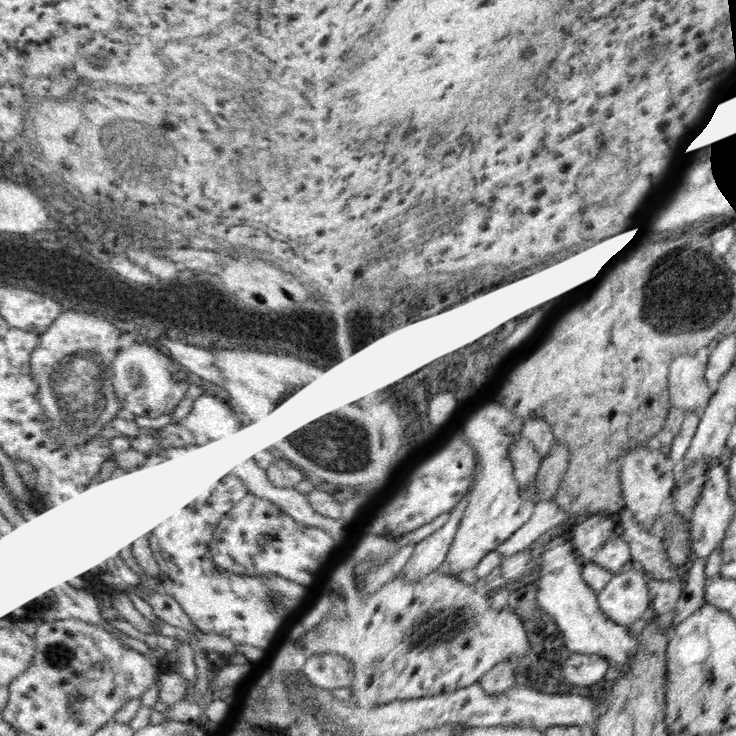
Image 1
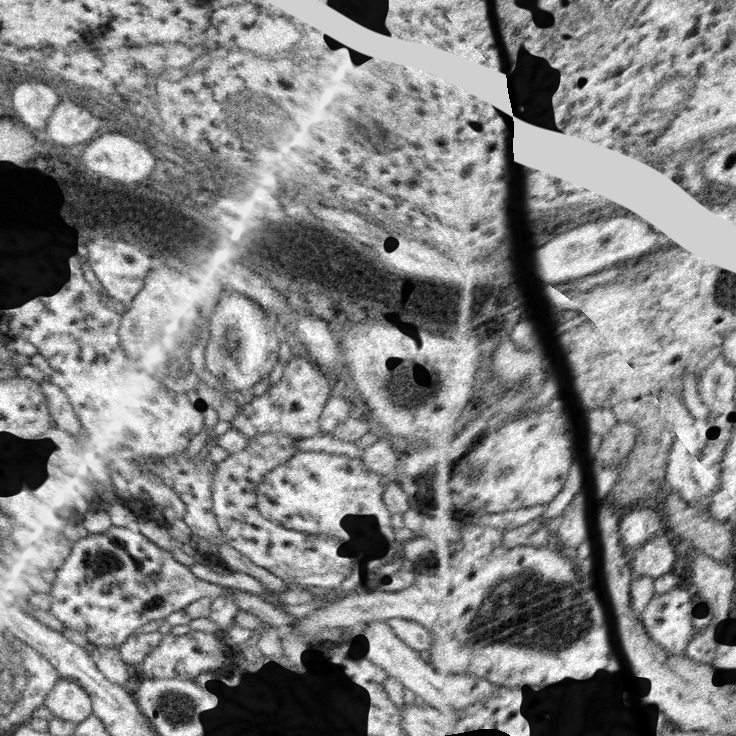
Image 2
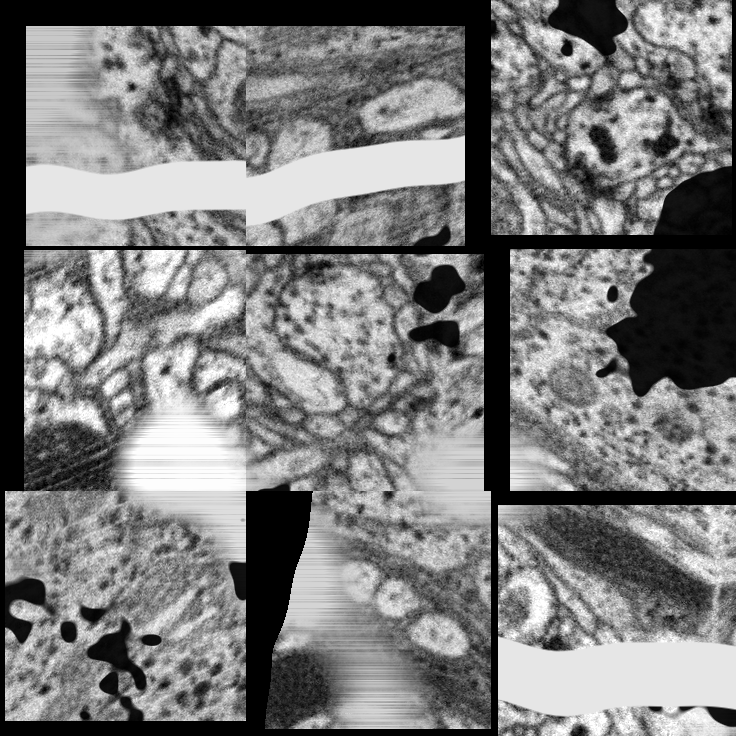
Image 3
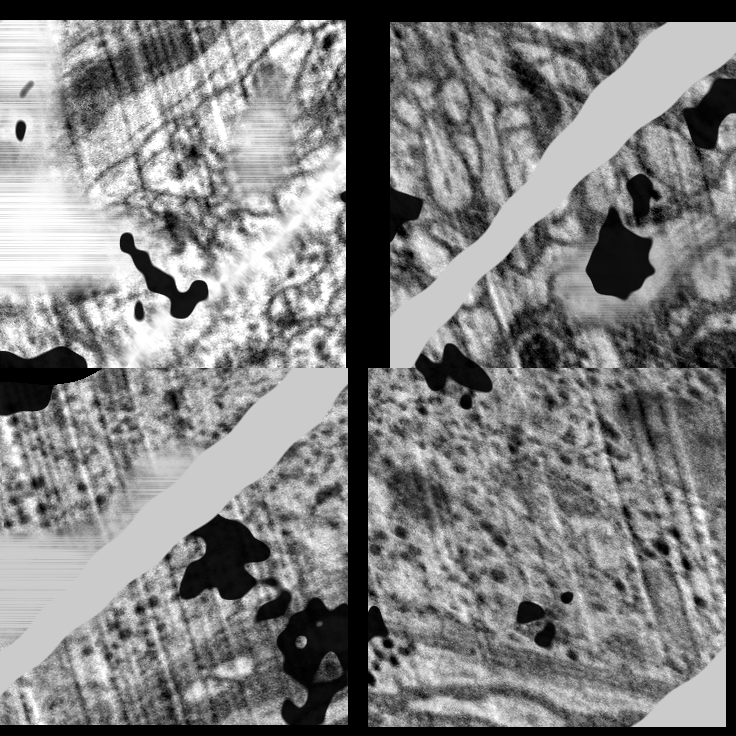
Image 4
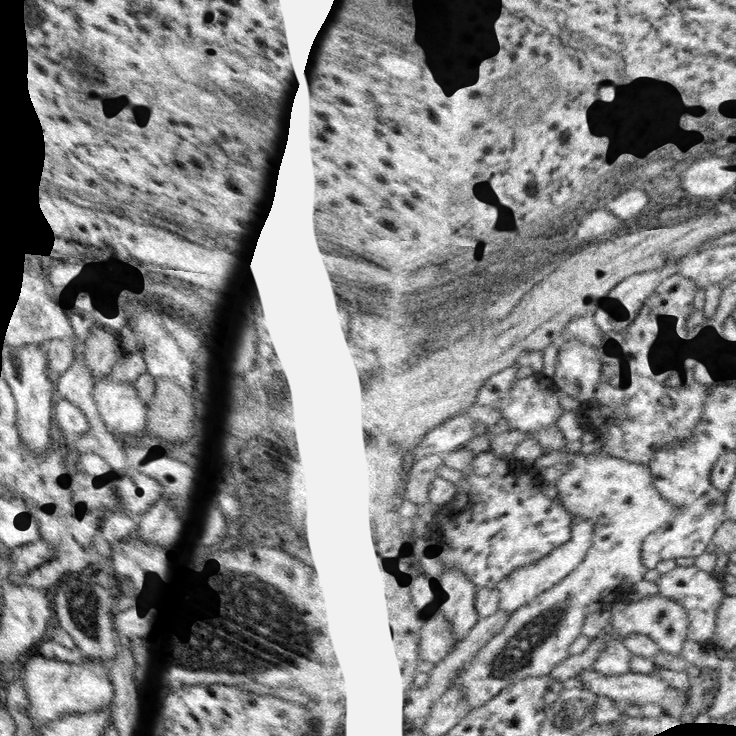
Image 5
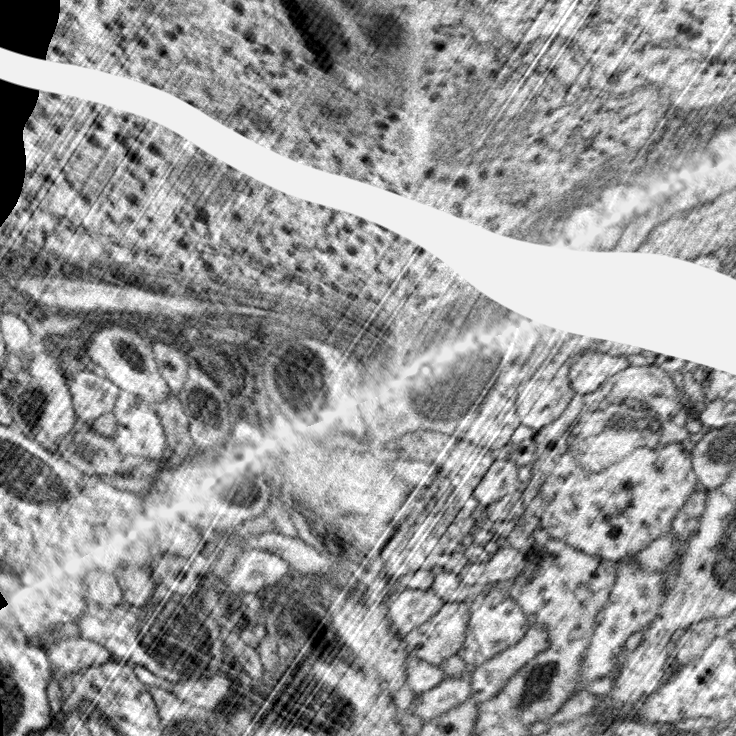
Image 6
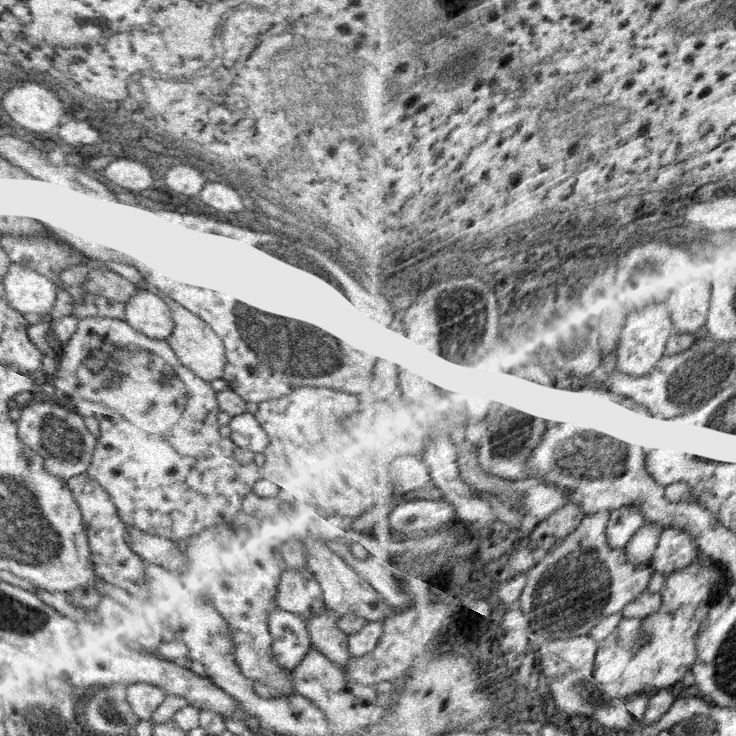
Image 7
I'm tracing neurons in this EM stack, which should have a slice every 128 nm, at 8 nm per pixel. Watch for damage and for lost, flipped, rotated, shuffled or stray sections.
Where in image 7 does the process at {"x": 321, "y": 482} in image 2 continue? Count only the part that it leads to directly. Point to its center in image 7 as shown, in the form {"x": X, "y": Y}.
{"x": 298, "y": 591}

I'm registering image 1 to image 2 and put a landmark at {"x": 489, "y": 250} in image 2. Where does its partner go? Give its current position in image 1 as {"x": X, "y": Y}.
{"x": 354, "y": 275}

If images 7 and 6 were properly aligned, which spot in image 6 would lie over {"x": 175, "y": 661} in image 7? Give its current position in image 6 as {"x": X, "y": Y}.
{"x": 609, "y": 698}

